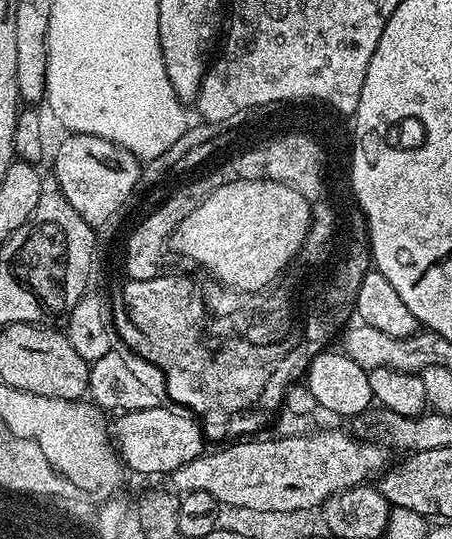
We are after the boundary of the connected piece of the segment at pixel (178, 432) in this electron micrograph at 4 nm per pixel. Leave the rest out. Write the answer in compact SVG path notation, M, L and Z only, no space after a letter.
M170 405L128 410L116 418L119 419L113 422L113 445L128 471L169 476L177 468L189 464L189 460L204 453L202 425L190 413L180 412Z

